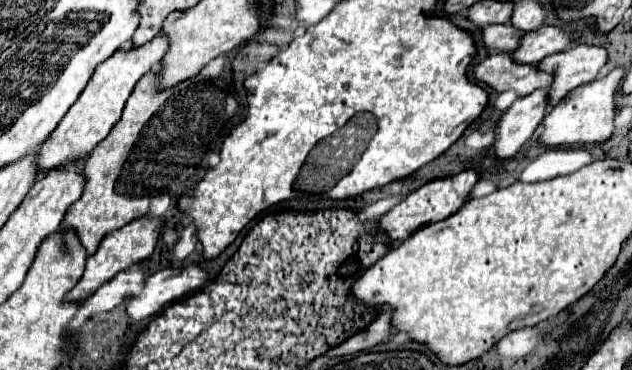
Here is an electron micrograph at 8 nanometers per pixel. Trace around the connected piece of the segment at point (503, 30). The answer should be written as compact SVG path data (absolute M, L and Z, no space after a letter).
M494 24L482 30L484 46L496 52L514 52L520 38L522 32L514 32L514 28L510 28L508 24Z

